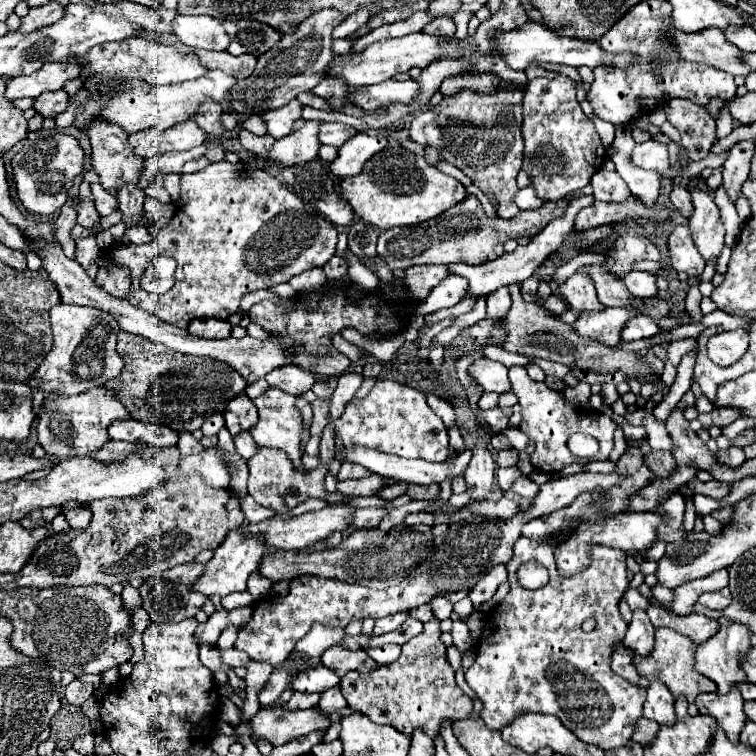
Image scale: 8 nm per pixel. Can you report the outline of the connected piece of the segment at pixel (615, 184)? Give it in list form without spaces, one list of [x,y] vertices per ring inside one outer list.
[[[601,168],[591,178],[591,188],[593,188],[595,200],[603,200],[603,202],[621,202],[623,198],[631,196],[631,192],[629,192],[627,184],[621,180],[621,176],[617,172],[609,172],[605,168]]]

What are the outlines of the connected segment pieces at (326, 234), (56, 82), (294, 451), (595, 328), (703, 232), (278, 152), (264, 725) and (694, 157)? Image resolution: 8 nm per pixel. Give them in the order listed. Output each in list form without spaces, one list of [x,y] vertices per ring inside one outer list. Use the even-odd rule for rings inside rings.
[[[217,162],[217,164],[209,164],[205,170],[199,170],[199,172],[193,172],[193,174],[181,174],[181,202],[183,206],[177,208],[177,212],[173,214],[173,218],[163,226],[159,228],[157,232],[153,232],[153,240],[149,244],[129,244],[129,242],[115,242],[113,246],[109,246],[103,254],[107,254],[109,258],[113,258],[119,266],[127,268],[129,274],[131,274],[131,292],[129,293],[129,302],[157,318],[161,318],[163,322],[167,324],[173,324],[177,328],[187,328],[189,322],[193,318],[217,318],[217,320],[227,320],[231,314],[235,314],[239,310],[239,304],[241,304],[241,298],[253,290],[265,290],[265,288],[271,288],[275,284],[281,284],[281,282],[289,282],[293,276],[309,270],[309,268],[315,268],[315,266],[323,266],[327,264],[333,256],[335,256],[335,246],[337,246],[337,230],[331,222],[327,222],[323,216],[319,216],[311,206],[307,206],[297,194],[293,194],[285,184],[281,184],[277,178],[273,178],[271,174],[267,174],[265,170],[259,170],[259,168],[245,168],[245,166],[239,166],[239,164],[231,164],[231,162]],[[157,254],[163,254],[163,256],[171,256],[177,260],[177,270],[175,270],[175,284],[169,294],[163,294],[163,296],[155,296],[151,292],[145,292],[139,284],[141,280],[141,274],[145,272],[145,268],[151,264],[151,260],[157,256]]]
[[[45,64],[41,70],[33,72],[31,76],[17,76],[11,78],[7,84],[5,96],[9,100],[19,100],[19,98],[37,98],[43,92],[49,90],[63,90],[65,82],[75,80],[81,76],[81,66],[77,64]]]
[[[265,390],[253,398],[259,420],[251,428],[251,436],[259,446],[287,450],[297,470],[301,468],[301,414],[295,410],[295,396],[283,390]]]
[[[623,306],[623,308],[605,308],[601,312],[581,312],[579,320],[573,324],[579,334],[589,336],[589,338],[599,338],[601,342],[611,342],[619,344],[621,342],[621,332],[625,324],[639,316],[641,312],[635,310],[633,306]]]
[[[699,176],[687,182],[687,190],[693,200],[693,212],[689,216],[691,236],[705,260],[713,260],[721,254],[725,226],[719,216],[719,208],[713,202],[713,194],[699,188]]]
[[[305,120],[305,126],[301,130],[291,132],[289,136],[273,144],[271,158],[283,164],[299,164],[299,162],[313,160],[321,148],[321,142],[319,142],[321,124],[323,124],[321,120]]]
[[[281,706],[261,708],[251,718],[251,738],[265,740],[271,746],[283,746],[291,738],[299,738],[313,730],[325,728],[329,728],[329,716],[319,708],[309,710],[283,710]]]
[[[673,98],[663,110],[667,120],[679,130],[682,146],[691,150],[691,161],[703,160],[715,142],[715,118],[687,98]]]

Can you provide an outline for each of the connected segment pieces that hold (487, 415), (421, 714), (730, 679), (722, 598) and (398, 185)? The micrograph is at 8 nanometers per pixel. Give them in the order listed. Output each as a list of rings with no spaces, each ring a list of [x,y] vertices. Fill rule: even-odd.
[[[501,408],[485,410],[485,412],[481,412],[481,418],[489,424],[489,428],[491,428],[495,434],[497,434],[499,430],[507,428],[507,424],[509,424],[509,418],[503,414],[503,410],[501,410]]]
[[[429,620],[423,632],[401,646],[397,662],[377,666],[367,674],[349,672],[341,678],[341,692],[351,708],[367,708],[367,714],[377,724],[391,724],[395,730],[411,736],[417,728],[429,738],[441,734],[445,720],[471,718],[473,700],[461,692],[455,682],[455,670],[451,668],[445,644],[441,642],[439,620]]]
[[[729,624],[717,630],[707,642],[695,650],[695,670],[717,684],[717,692],[725,694],[733,684],[745,682],[739,670],[739,650],[747,650],[751,628],[745,624]]]
[[[721,588],[717,592],[705,592],[699,596],[699,604],[711,608],[711,610],[723,610],[731,602],[731,592],[729,588]]]
[[[391,144],[375,154],[361,170],[361,174],[343,178],[341,194],[363,222],[379,230],[425,222],[439,216],[467,196],[465,186],[459,180],[429,166],[421,156],[405,150],[399,144]]]

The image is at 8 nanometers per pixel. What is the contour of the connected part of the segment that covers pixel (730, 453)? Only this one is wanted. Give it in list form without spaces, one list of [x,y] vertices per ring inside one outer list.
[[[727,448],[727,450],[719,450],[717,452],[717,460],[721,466],[729,466],[729,468],[739,468],[747,458],[745,452],[741,448]]]

